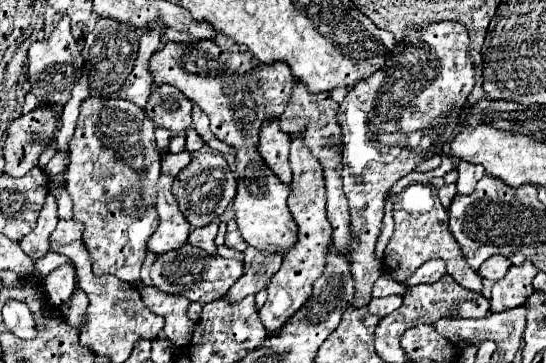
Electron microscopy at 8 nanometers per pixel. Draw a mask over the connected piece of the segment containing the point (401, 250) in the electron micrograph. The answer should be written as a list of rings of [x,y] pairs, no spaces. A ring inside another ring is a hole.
[[[411,184],[401,194],[391,196],[391,198],[395,204],[395,208],[393,208],[395,232],[393,232],[387,248],[385,248],[385,258],[383,258],[385,272],[393,280],[403,282],[419,266],[423,266],[427,260],[441,258],[447,264],[447,274],[451,274],[455,278],[455,282],[459,282],[461,286],[465,286],[471,292],[481,294],[481,290],[483,290],[481,276],[473,268],[469,268],[469,264],[465,262],[461,248],[457,246],[455,238],[449,232],[447,210],[441,206],[441,202],[437,200],[437,196],[429,188],[429,184]]]

